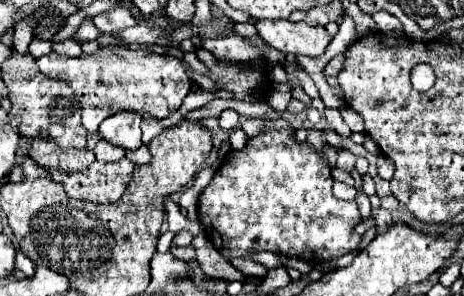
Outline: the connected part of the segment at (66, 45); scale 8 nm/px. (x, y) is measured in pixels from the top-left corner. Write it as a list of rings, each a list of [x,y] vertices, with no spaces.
[[[67,38],[63,42],[53,42],[53,50],[59,52],[59,54],[65,54],[65,56],[75,56],[75,54],[83,52],[81,46],[75,40],[71,40],[71,38]]]

